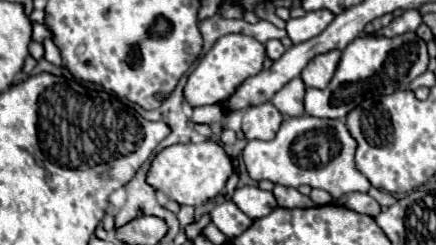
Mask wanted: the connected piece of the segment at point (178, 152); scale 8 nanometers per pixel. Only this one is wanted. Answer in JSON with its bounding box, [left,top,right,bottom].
[147,140,233,206]

